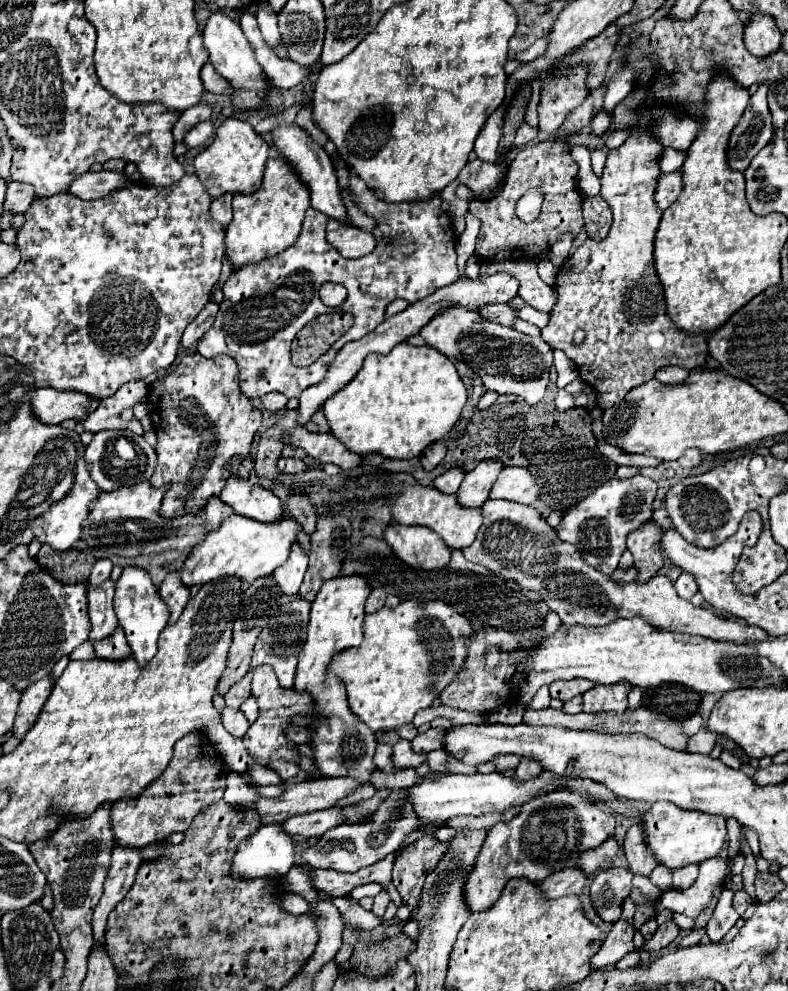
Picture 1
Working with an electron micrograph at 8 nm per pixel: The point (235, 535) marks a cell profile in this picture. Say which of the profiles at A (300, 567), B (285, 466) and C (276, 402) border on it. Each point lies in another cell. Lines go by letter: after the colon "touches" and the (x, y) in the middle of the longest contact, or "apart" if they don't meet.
A: touches (286, 559)
B: apart
C: apart

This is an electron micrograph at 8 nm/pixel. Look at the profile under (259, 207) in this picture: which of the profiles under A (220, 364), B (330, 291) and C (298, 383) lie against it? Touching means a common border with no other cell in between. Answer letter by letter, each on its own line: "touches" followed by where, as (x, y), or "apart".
A: apart
B: apart
C: touches (283, 250)

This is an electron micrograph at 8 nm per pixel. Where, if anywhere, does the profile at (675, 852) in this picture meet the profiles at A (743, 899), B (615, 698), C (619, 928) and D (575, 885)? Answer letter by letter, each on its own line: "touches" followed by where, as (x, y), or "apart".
A: apart
B: apart
C: apart
D: apart

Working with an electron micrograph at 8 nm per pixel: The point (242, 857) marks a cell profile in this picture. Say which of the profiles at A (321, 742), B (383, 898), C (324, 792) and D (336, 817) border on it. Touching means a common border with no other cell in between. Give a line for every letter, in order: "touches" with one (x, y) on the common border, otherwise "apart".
A: apart
B: apart
C: touches (272, 822)
D: touches (287, 831)

